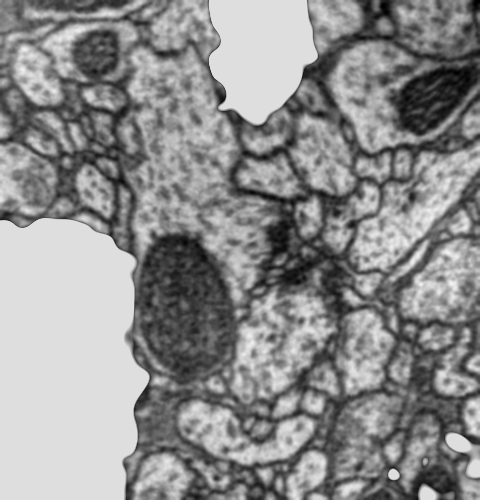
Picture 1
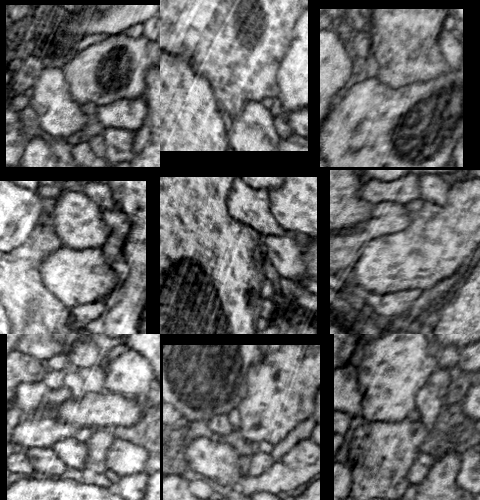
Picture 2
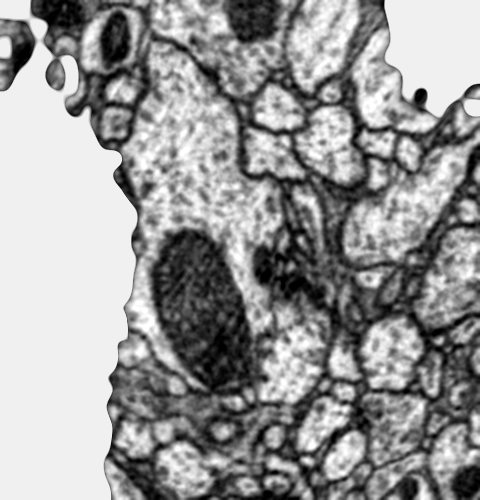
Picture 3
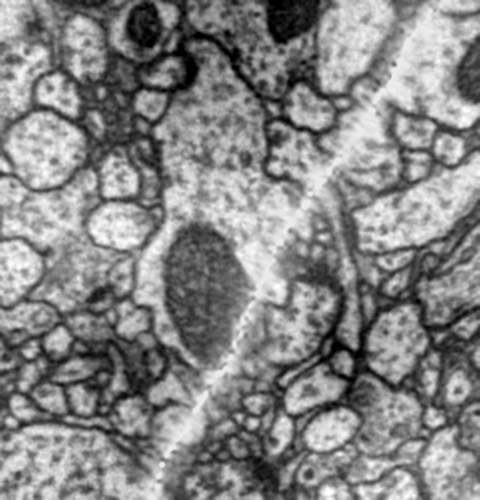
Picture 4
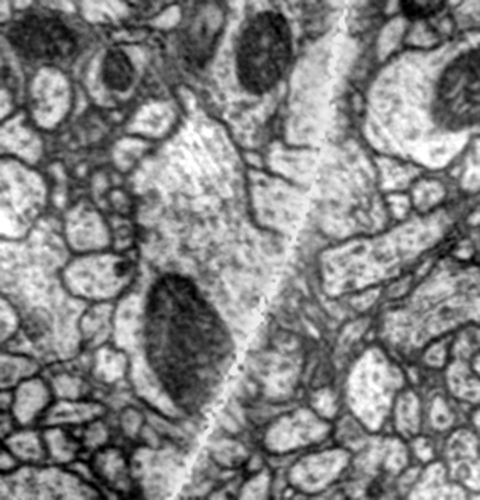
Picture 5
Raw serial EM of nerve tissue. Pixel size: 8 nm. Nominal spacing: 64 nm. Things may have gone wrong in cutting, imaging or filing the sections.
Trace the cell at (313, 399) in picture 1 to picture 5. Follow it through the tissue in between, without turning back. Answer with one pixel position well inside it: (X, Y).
(326, 402)

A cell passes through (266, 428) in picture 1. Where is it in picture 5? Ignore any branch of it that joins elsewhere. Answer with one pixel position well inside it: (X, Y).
(230, 454)

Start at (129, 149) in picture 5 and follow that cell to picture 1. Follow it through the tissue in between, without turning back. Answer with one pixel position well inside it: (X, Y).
(103, 123)

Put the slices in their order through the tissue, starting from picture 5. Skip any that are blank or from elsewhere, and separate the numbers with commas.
5, 4, 3, 2, 1

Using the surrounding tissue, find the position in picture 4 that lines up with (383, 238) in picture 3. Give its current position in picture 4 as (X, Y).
(409, 226)

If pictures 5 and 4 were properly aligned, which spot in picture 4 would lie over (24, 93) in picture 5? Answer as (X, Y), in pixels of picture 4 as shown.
(60, 47)

